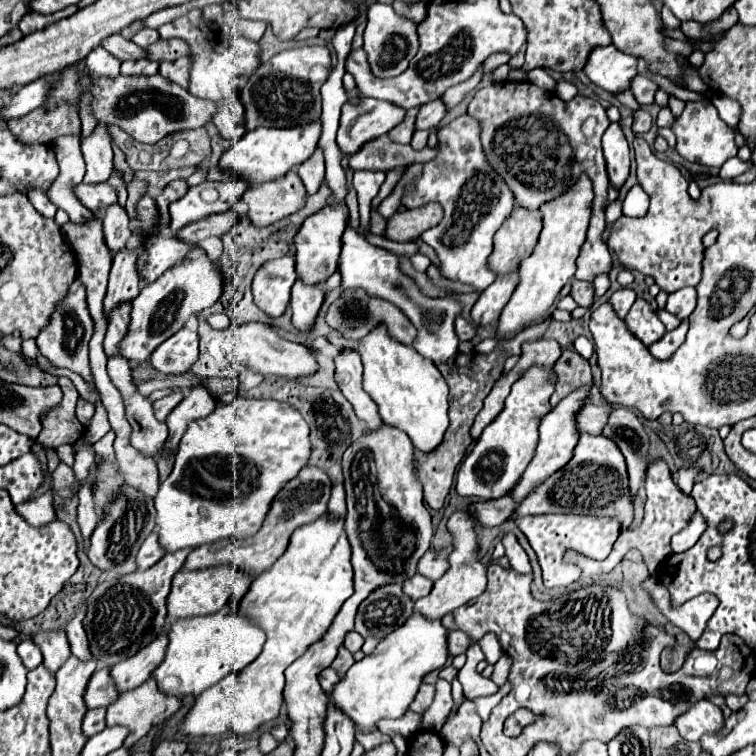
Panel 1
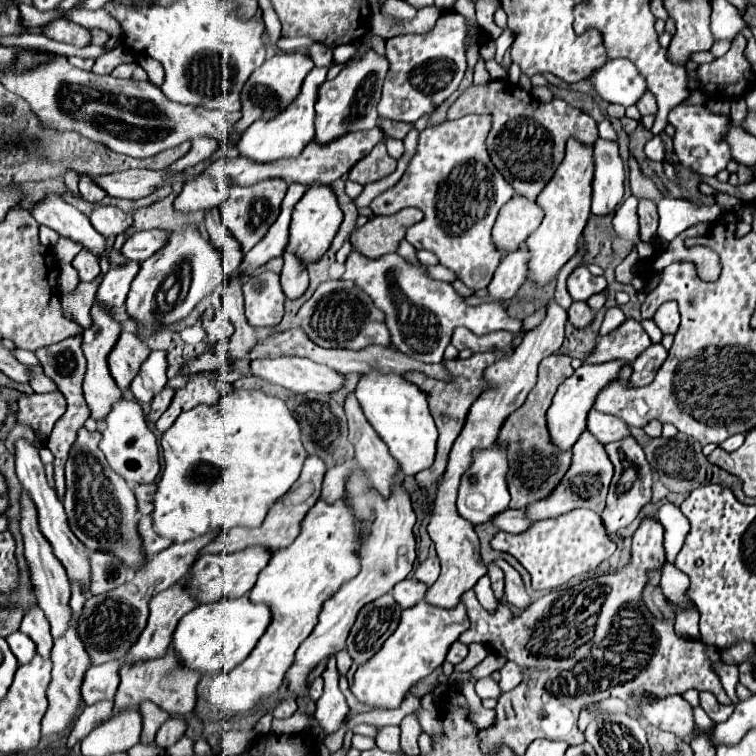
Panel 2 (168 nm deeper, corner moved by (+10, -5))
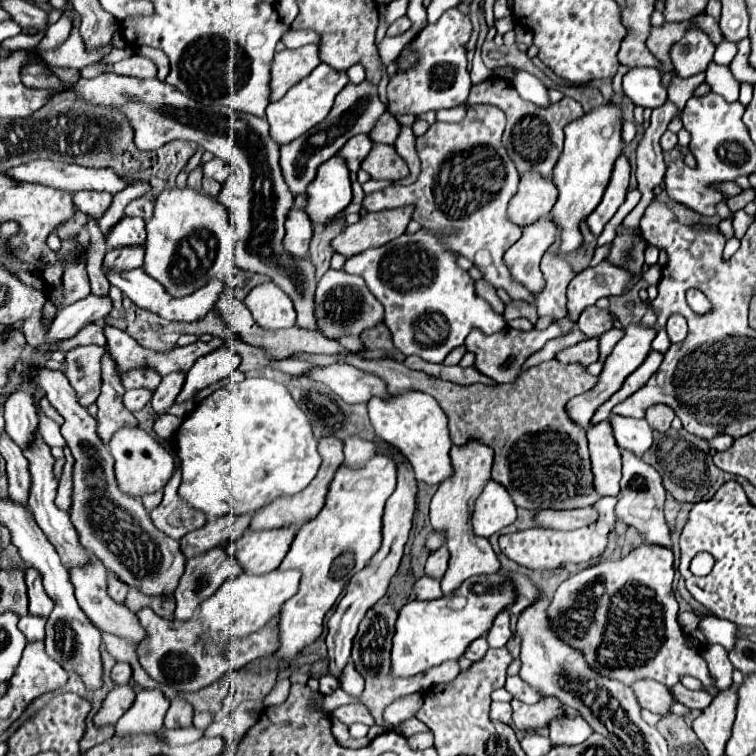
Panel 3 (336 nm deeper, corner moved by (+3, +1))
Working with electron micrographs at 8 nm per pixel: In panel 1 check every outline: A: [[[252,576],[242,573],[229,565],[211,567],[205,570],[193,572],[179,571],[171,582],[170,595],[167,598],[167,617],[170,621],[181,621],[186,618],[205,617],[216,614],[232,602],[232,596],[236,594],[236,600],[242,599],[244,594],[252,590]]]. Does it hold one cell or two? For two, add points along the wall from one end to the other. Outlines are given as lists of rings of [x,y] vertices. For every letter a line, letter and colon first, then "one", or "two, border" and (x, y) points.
A: one

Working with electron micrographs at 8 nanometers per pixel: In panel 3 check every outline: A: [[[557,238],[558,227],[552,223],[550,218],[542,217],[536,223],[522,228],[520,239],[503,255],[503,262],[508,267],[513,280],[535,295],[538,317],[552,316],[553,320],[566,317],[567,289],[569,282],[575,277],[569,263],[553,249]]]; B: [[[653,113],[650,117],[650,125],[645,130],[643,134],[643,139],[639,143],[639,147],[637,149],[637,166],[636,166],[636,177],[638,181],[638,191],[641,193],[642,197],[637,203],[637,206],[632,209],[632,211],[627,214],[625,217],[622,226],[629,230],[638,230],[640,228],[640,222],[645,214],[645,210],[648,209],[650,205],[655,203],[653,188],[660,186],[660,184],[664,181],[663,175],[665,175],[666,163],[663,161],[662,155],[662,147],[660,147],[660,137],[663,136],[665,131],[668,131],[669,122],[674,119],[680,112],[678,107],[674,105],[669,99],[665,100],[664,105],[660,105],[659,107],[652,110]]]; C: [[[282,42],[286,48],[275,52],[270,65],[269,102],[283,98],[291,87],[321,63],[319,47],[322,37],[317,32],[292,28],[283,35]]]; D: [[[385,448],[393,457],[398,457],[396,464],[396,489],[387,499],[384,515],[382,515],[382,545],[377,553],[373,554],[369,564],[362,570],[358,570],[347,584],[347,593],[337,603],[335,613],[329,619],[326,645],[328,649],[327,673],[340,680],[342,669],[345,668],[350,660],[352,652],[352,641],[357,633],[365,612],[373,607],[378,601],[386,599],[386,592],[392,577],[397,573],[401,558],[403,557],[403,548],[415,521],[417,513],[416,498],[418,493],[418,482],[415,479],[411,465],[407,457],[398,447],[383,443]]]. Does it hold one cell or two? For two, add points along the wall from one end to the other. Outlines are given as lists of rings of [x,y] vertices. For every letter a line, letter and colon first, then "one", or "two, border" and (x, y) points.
A: two, border (552, 249), (550, 248), (540, 259), (539, 269), (544, 284), (542, 289), (535, 295)
B: one
C: two, border (319, 45), (310, 43), (297, 48), (286, 48)
D: one

